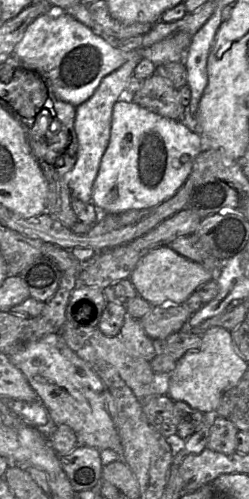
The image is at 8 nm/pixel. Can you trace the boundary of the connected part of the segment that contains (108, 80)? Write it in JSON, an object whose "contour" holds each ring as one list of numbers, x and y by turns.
{"contour":[[136,53,135,57,132,57,120,68,104,77,94,94,76,107,74,127,78,141,78,150,76,162,69,173,68,182,72,198,77,198,83,202,92,202,93,184,110,139,114,104,119,101,122,92,127,88,129,79,134,75,134,69,141,59,143,58,140,57,139,53]]}

